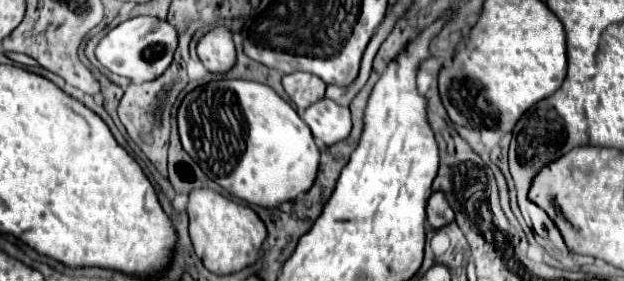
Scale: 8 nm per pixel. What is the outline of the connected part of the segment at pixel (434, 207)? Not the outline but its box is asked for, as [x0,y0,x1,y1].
[427,190,455,228]

